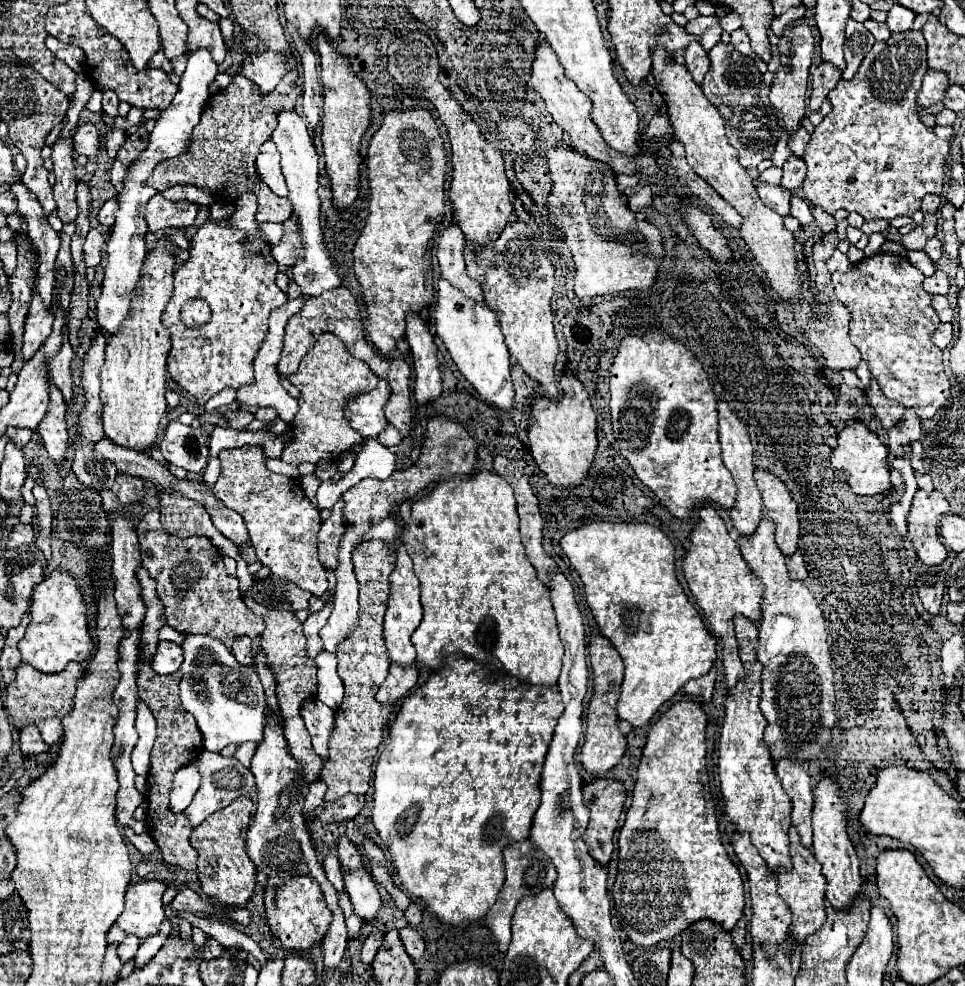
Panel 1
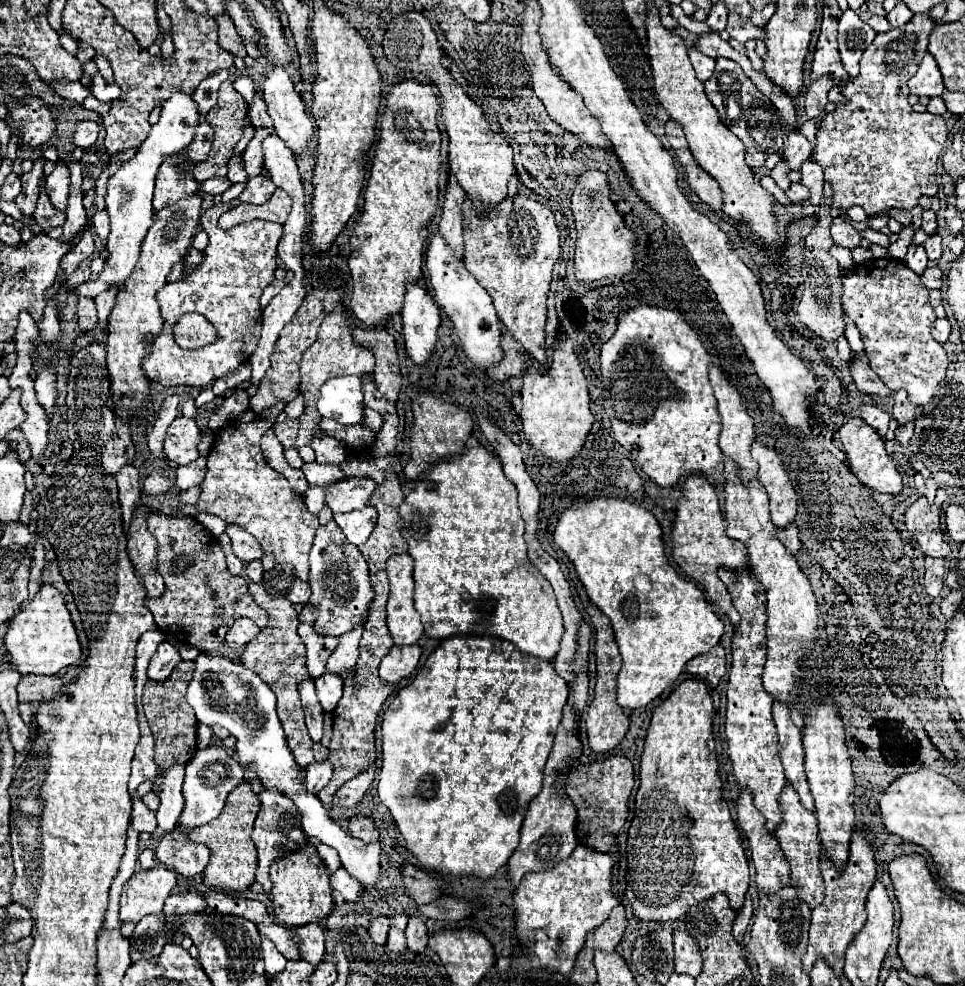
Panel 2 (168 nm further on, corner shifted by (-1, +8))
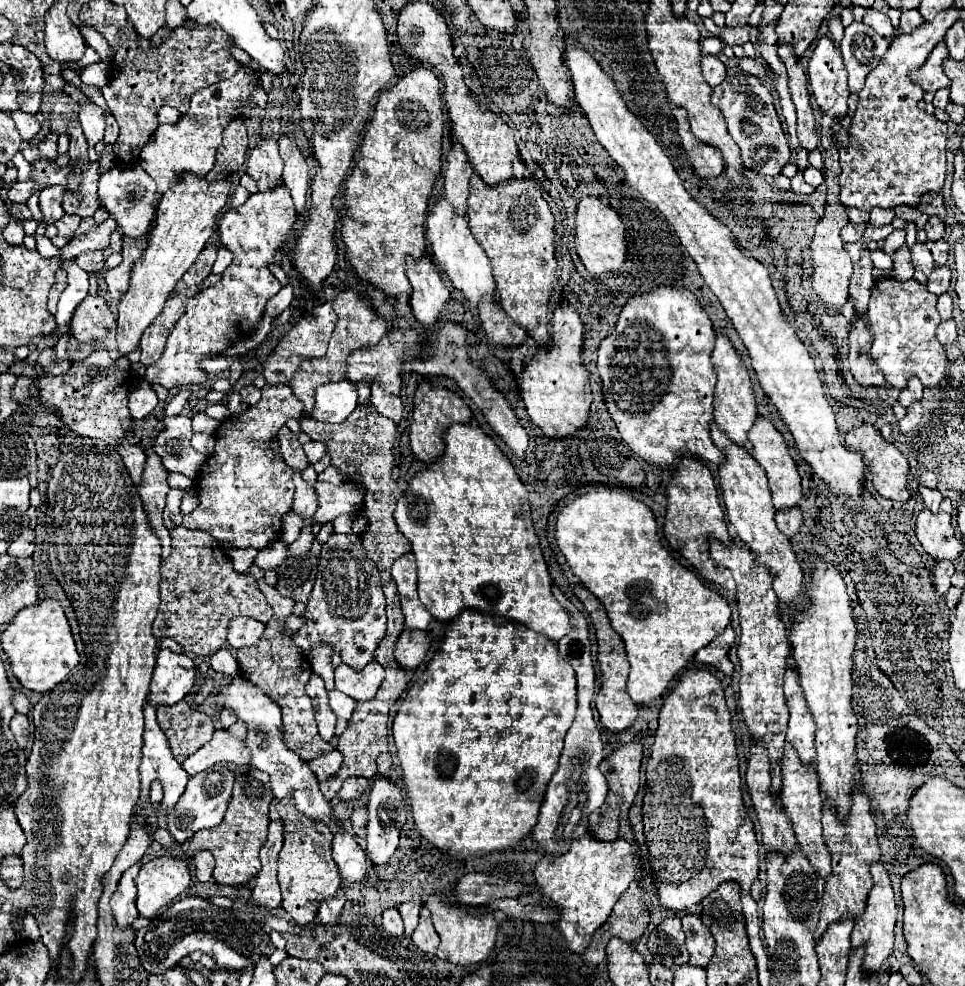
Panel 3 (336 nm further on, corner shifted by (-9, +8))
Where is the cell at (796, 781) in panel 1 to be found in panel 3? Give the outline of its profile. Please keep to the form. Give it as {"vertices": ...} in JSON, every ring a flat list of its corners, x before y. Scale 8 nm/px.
{"vertices":[[786,671,784,677,784,693,786,693,786,703,790,709,790,721,788,721,788,731,786,739,794,745,798,755,802,755,802,763,812,765,814,763,814,719,808,711,800,679,796,671]]}

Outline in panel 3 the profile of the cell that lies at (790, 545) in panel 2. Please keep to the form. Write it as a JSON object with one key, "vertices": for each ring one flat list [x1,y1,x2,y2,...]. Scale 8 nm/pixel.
{"vertices":[[790,507,786,511,778,511,776,513,776,523,778,523,778,529,786,537,792,537,792,535,798,533,798,529,802,525,802,511,798,507]]}

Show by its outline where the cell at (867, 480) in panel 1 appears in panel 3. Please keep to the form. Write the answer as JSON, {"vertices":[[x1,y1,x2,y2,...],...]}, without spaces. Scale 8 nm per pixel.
{"vertices":[[862,425,862,427,852,429,852,431,846,435,846,445,848,445,852,451,862,453,866,465,870,467,872,483,874,483,874,487,878,489,878,493,880,493,884,499,892,499,892,501,900,501,900,503,904,503,904,501,910,499,910,489,908,489,910,465,908,465,908,459,906,459,894,445,890,445,888,441,884,441,884,437,882,437,872,425]]}

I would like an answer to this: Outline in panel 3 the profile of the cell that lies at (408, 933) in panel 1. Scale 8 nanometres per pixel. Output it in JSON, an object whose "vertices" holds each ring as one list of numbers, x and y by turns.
{"vertices":[[422,907,422,911,420,911,420,923,418,923,418,927,416,927,416,931,412,933,410,939,412,939,412,943,418,949,422,949,426,953,436,953,438,943,440,943,440,937,436,933,434,925,432,925,430,911,426,907]]}

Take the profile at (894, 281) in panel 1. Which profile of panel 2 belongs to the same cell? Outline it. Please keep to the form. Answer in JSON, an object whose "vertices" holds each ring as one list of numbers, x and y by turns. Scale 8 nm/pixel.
{"vertices":[[870,259,862,265,856,265,854,271,844,275,842,285,844,285,842,309,854,321,862,335,866,357,870,361,872,371,892,391,906,389,914,405,930,403,938,391,940,381,944,379,944,349,930,335,930,327,936,321,936,313,928,303,928,289,920,285,920,275,916,275,908,265,896,259]]}

